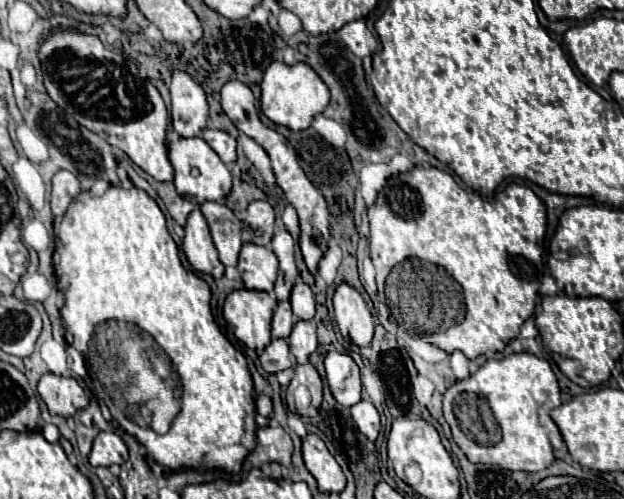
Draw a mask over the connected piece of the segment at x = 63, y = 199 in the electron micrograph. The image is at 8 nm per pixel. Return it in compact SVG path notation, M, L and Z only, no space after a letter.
M59 171L53 177L53 191L51 191L51 211L57 219L65 215L69 203L73 201L73 195L81 193L81 185L77 177L69 171Z

